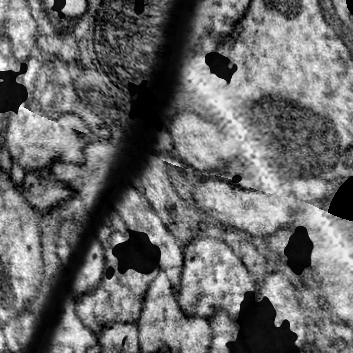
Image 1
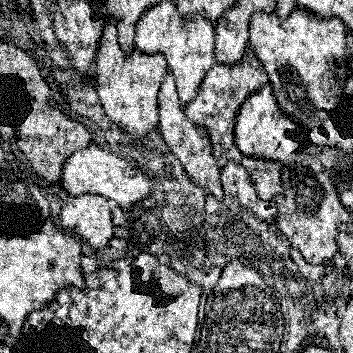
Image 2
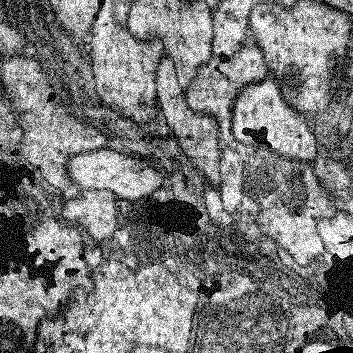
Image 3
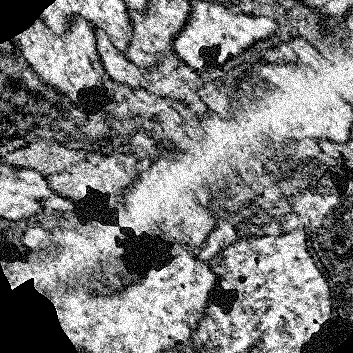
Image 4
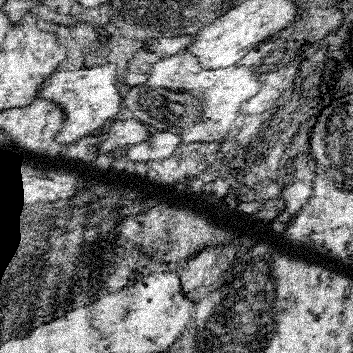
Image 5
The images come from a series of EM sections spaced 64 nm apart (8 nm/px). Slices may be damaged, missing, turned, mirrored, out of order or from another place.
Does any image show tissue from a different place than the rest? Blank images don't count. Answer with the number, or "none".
none

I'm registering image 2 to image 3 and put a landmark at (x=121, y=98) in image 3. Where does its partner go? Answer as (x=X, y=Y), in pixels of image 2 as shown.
(x=119, y=96)

